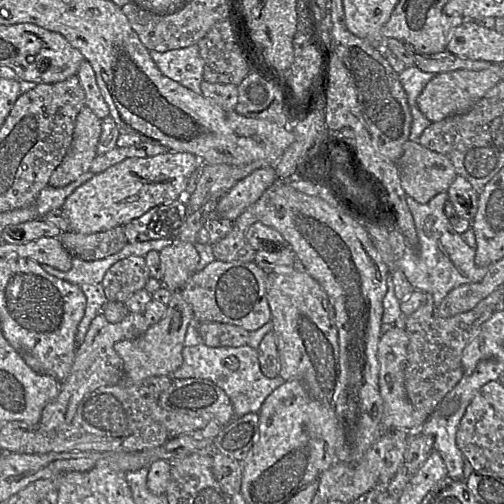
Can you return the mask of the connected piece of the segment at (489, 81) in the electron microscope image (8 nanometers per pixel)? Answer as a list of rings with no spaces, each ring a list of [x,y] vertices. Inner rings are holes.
[[[490,68],[483,70],[459,69],[438,73],[425,85],[415,104],[428,120],[440,121],[467,112],[500,81],[502,81],[501,77]]]

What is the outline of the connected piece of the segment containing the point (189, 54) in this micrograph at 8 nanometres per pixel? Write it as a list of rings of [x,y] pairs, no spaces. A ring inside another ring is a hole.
[[[197,44],[165,52],[150,51],[163,75],[200,94],[204,62]]]

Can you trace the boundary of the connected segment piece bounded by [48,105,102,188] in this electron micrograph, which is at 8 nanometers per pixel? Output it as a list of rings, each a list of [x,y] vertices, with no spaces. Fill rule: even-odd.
[[[86,105],[77,115],[71,146],[61,164],[50,176],[48,186],[64,187],[90,170],[97,156],[102,120]]]

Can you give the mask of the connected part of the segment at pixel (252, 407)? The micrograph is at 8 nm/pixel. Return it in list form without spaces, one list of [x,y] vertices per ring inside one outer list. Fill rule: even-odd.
[[[202,343],[193,347],[184,347],[182,354],[182,365],[169,377],[173,380],[197,378],[213,382],[229,396],[234,407],[234,417],[248,413],[258,414],[265,399],[285,382],[279,376],[266,377],[260,368],[257,349],[249,346],[210,347]],[[230,357],[237,358],[236,369],[230,370],[227,367],[227,359]]]

